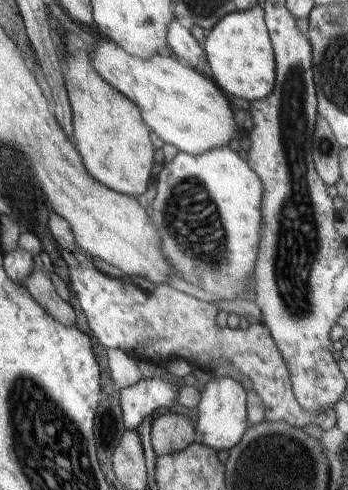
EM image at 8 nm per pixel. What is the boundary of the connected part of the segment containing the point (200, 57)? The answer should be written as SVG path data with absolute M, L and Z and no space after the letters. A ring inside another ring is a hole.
M176 17L169 22L167 46L168 53L179 61L205 73L205 68L208 68L206 51L199 46L199 42L195 40L189 29L185 28Z

